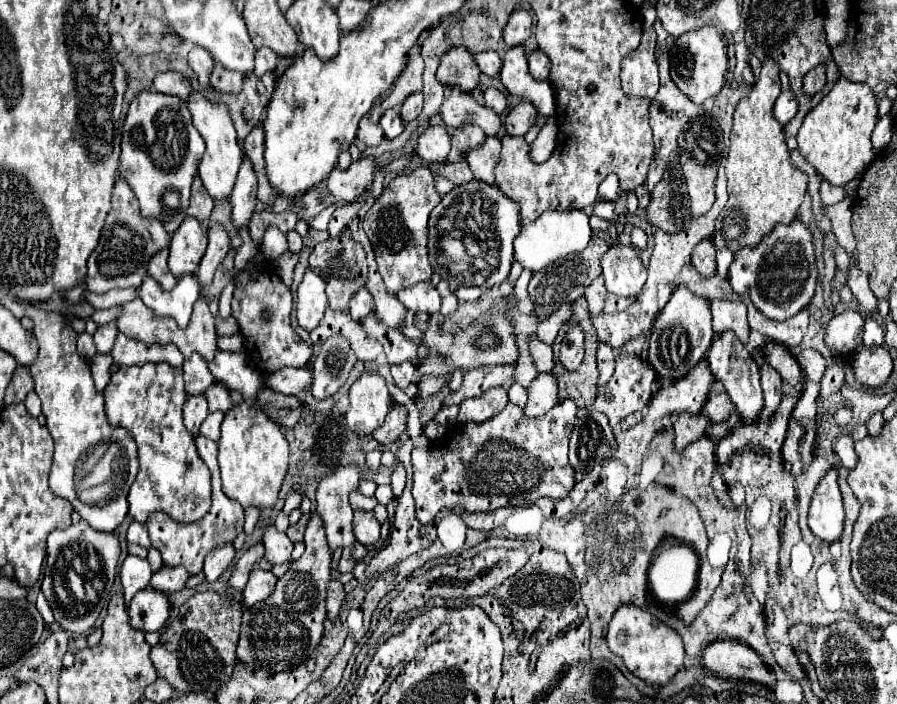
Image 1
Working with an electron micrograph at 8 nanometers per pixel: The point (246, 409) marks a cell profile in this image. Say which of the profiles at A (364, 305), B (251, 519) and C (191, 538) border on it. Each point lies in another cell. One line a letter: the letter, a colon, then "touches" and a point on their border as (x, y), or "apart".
A: apart
B: touches (252, 506)
C: touches (221, 480)

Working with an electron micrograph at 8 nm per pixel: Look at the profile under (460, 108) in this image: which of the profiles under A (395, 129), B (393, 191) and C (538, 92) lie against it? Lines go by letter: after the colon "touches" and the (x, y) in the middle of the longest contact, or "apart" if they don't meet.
A: apart
B: apart
C: apart

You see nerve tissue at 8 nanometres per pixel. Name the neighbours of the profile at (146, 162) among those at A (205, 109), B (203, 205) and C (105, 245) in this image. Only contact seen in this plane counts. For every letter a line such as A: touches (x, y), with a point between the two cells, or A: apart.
A: touches (199, 134)
B: touches (190, 192)
C: touches (137, 201)

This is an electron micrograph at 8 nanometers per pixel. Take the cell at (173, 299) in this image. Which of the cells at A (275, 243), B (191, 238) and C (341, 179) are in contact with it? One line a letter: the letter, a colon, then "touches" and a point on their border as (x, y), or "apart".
A: apart
B: touches (185, 275)
C: apart

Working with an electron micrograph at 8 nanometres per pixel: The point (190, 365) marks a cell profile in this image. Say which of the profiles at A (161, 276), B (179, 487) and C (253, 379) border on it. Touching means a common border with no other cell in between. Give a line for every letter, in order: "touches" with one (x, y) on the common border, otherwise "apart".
A: apart
B: touches (183, 383)
C: touches (210, 372)

